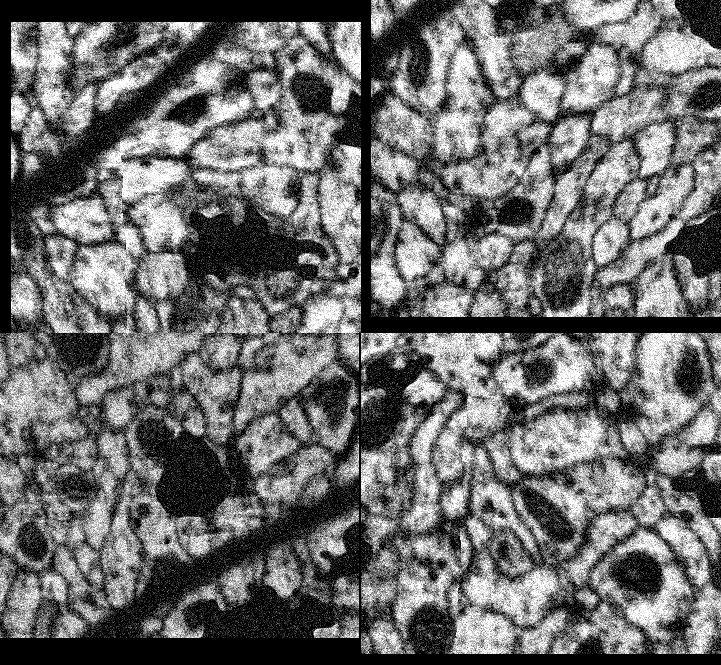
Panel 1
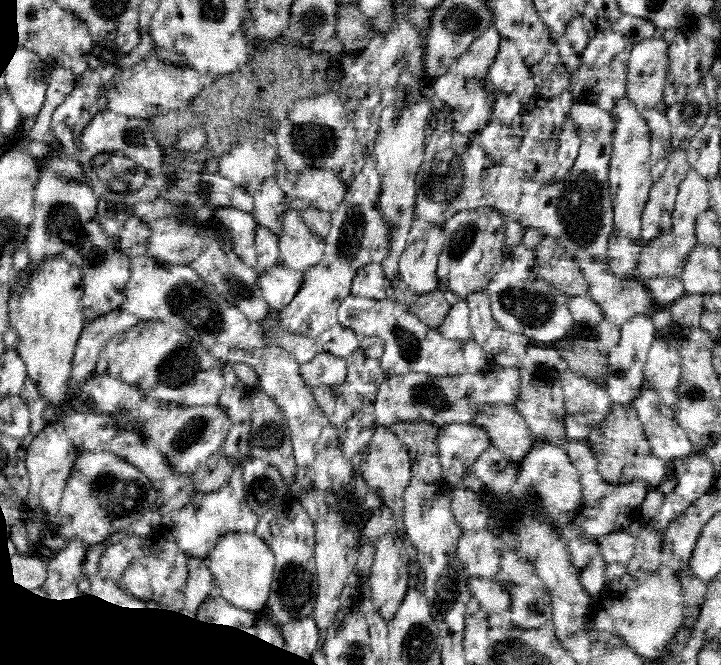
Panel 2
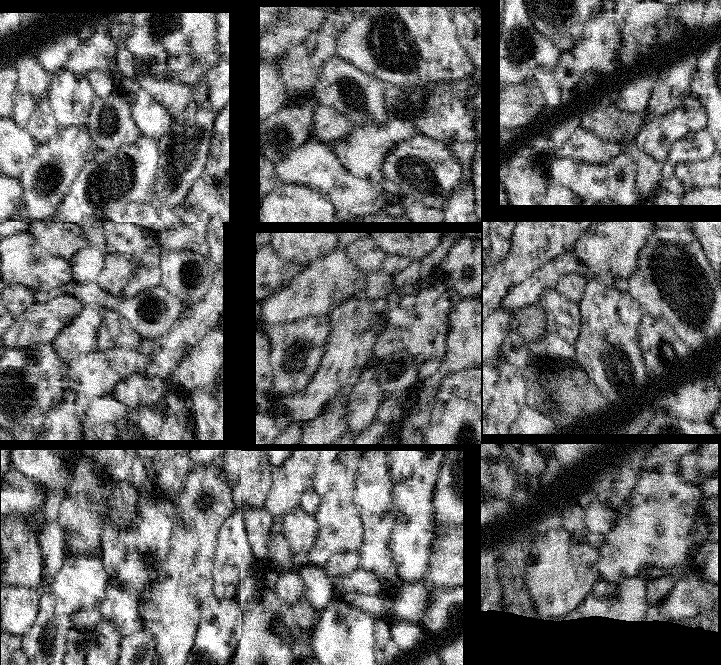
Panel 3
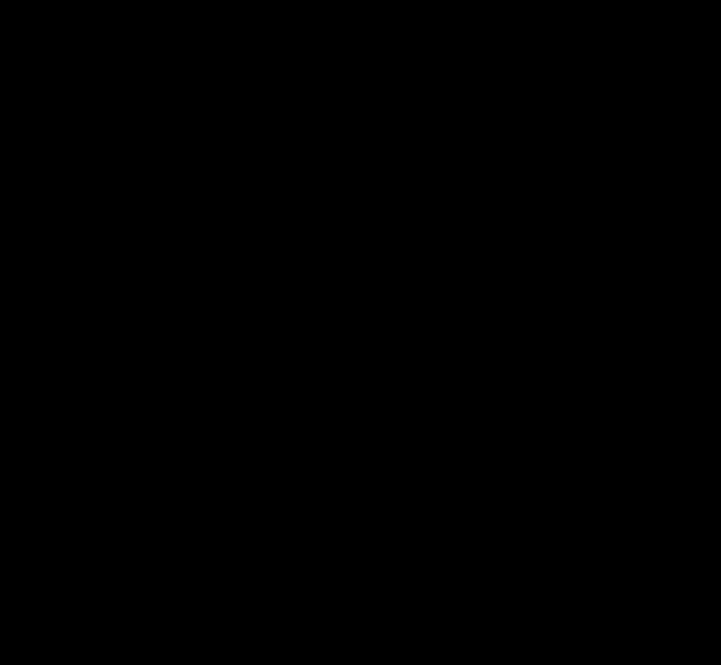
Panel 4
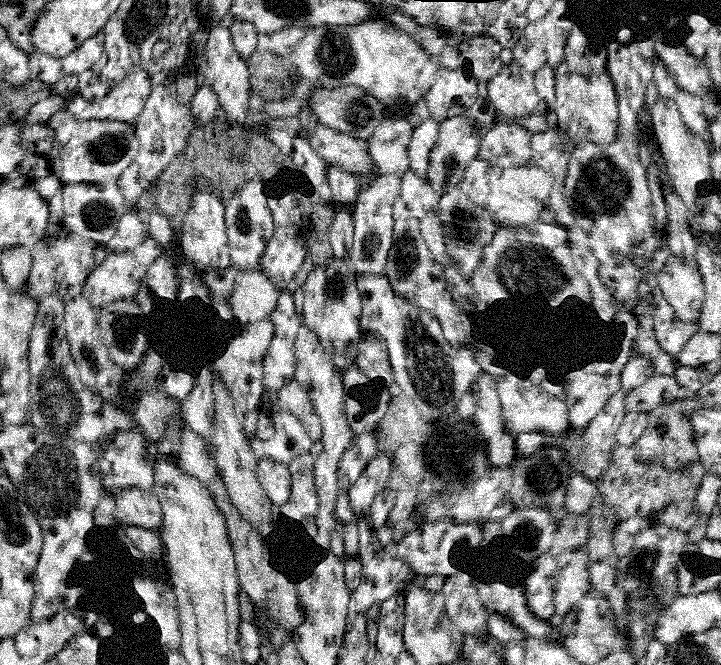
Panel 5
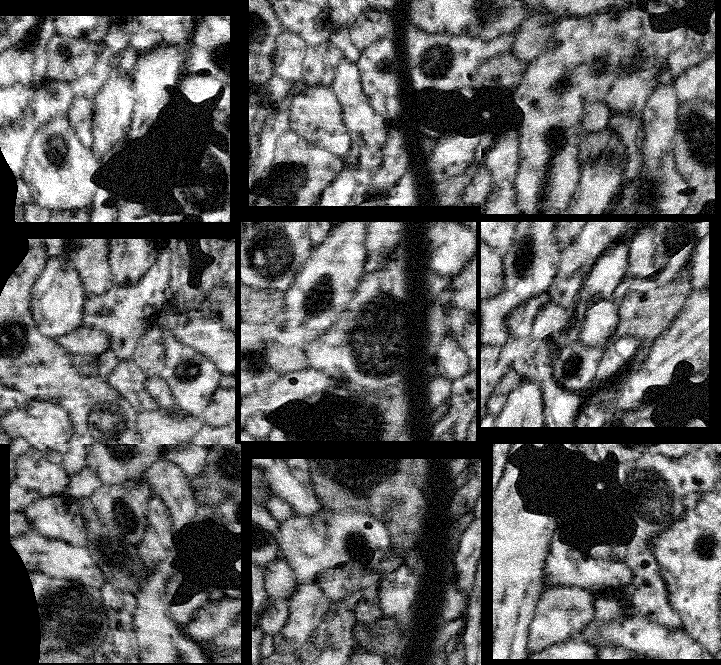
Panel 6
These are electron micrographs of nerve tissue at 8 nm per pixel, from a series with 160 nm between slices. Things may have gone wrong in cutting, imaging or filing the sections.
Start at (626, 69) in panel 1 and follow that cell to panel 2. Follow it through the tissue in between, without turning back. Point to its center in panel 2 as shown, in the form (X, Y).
(506, 349)

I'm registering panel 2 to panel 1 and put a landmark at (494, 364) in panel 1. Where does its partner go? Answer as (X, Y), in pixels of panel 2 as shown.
(252, 314)

